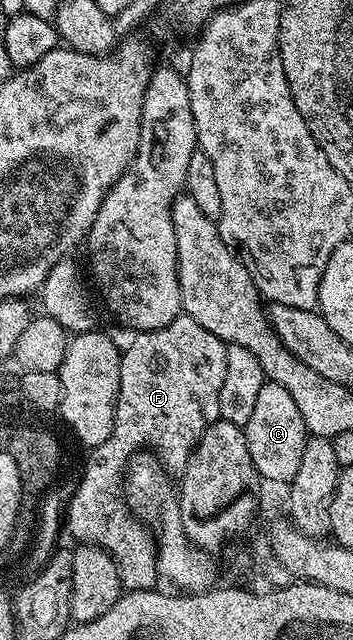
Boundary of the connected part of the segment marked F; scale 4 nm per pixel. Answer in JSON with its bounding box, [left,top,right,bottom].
[65,313,228,592]

